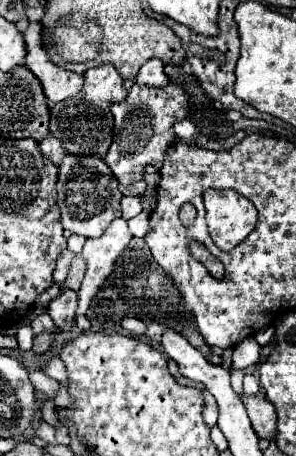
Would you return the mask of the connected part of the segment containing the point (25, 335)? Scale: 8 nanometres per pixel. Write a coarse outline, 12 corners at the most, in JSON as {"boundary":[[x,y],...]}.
{"boundary":[[29,325],[17,327],[19,349],[31,349],[33,331]]}

